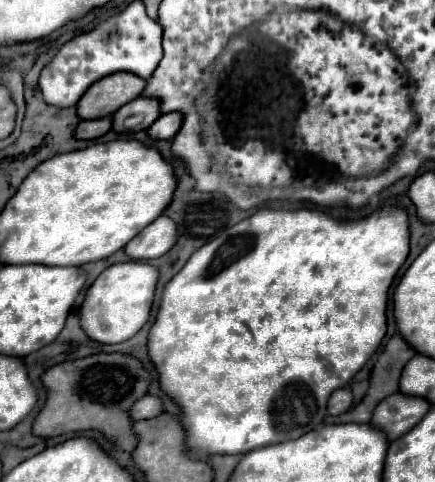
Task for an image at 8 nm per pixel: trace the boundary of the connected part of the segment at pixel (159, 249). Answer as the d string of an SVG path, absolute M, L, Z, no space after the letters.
M168 216L156 218L146 230L142 230L130 244L126 244L126 254L132 260L152 260L164 256L178 240L178 230L174 220Z

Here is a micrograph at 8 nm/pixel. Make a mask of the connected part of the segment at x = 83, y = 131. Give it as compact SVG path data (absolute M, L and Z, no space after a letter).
M96 118L96 120L82 120L76 130L76 138L82 140L94 140L104 136L112 128L112 118Z

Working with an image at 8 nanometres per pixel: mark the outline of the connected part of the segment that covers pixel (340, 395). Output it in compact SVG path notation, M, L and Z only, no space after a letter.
M338 388L332 396L330 396L330 402L328 402L328 414L332 416L338 416L342 412L346 412L350 406L352 406L352 390L350 388Z

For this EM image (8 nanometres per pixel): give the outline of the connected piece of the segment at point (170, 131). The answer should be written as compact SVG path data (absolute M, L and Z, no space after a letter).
M170 112L170 114L162 114L150 128L148 128L148 134L152 138L160 138L160 140L166 140L166 138L172 138L182 126L182 114L180 112Z

